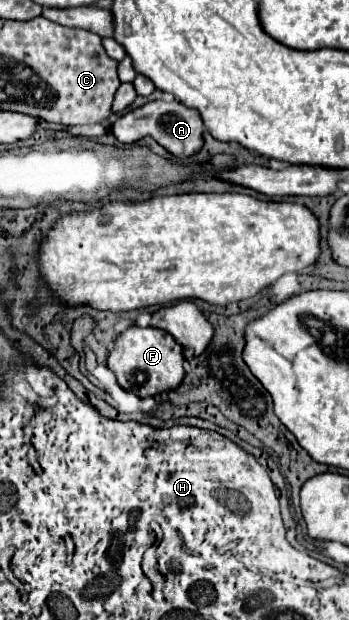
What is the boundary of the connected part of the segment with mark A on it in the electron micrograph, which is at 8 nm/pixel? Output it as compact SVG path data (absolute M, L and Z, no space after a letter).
M162 99L148 101L146 105L120 115L112 123L112 133L120 143L136 143L144 137L152 137L162 147L170 149L170 153L178 159L190 157L202 147L202 119L196 109L188 109L180 101L170 101L170 103Z

